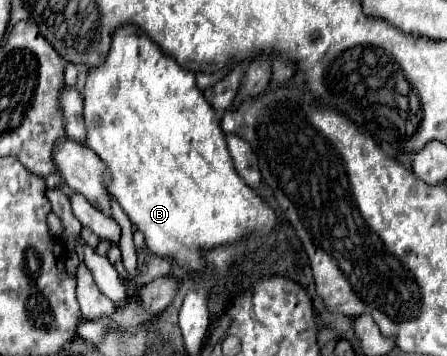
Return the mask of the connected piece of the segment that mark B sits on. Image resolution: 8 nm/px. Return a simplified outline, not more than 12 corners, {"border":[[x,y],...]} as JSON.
{"border":[[133,24],[83,90],[85,146],[157,256],[275,226],[215,110]]}

